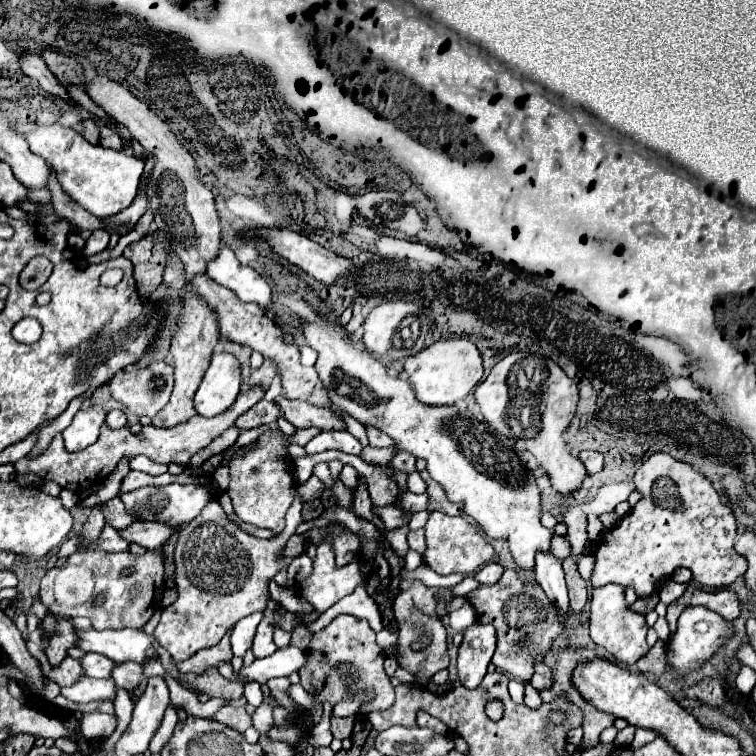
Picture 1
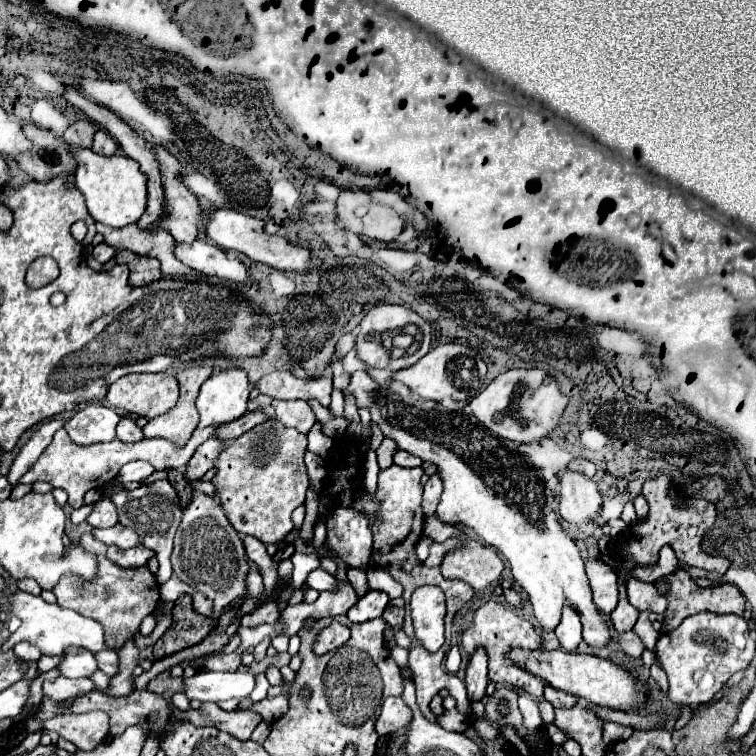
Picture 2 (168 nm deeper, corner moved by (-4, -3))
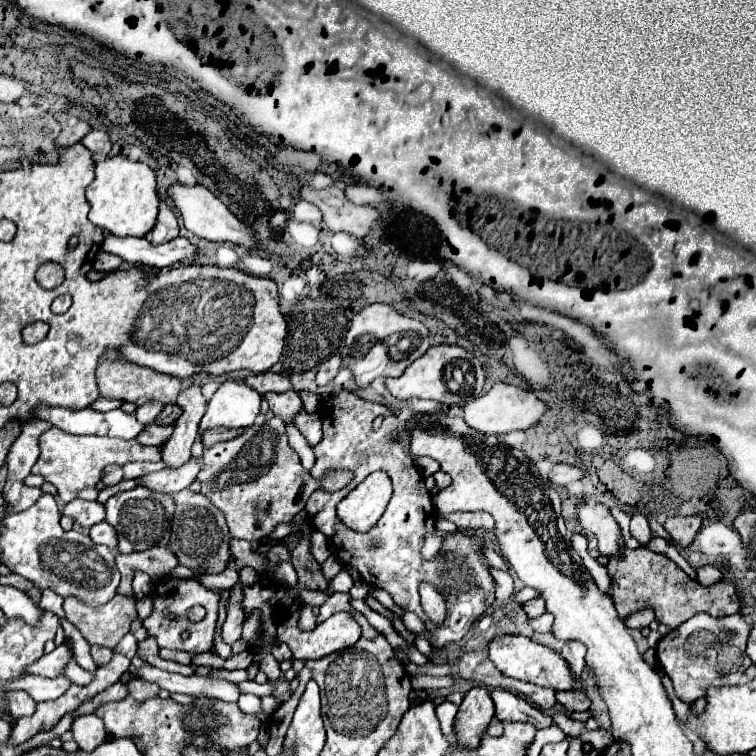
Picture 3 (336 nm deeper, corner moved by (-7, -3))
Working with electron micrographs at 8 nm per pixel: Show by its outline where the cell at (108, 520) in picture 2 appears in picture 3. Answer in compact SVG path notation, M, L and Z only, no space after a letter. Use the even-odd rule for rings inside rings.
M73 500L65 506L63 510L65 516L71 516L79 526L91 528L93 524L99 524L105 520L105 506L95 502L85 502L85 500Z

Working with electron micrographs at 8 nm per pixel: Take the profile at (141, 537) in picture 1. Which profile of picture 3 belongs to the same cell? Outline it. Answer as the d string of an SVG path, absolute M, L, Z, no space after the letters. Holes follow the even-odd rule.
M101 522L101 524L91 526L89 536L91 536L91 540L93 540L95 544L105 544L105 546L111 548L111 550L115 550L117 544L119 544L119 538L117 538L115 528L113 528L111 524L107 524L107 522Z

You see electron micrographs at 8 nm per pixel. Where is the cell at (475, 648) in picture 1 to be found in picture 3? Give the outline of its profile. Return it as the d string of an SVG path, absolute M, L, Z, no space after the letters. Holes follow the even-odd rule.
M473 686L465 694L457 712L457 726L455 726L457 742L465 748L475 748L493 716L495 716L495 706L487 688Z

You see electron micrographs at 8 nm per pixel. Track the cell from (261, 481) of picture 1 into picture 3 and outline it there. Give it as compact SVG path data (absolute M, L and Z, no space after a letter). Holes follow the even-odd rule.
M273 416L263 424L245 428L241 436L229 442L207 448L201 456L201 472L197 474L197 480L203 486L201 492L225 514L231 536L259 544L263 538L271 536L277 524L291 522L321 484L331 484L333 492L343 488L351 476L349 472L337 470L329 472L323 482L317 482L301 466L297 452L289 446L285 422L279 416Z

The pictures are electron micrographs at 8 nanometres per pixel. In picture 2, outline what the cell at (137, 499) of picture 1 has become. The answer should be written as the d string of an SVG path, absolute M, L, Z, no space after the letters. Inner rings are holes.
M158 480L150 486L138 486L134 490L120 490L112 498L112 504L118 508L118 522L126 528L134 528L138 536L142 536L140 544L146 548L152 548L158 556L160 568L158 568L158 582L164 584L172 576L172 564L170 564L170 550L172 550L172 540L174 532L180 524L180 514L178 514L178 494L172 488L168 480Z

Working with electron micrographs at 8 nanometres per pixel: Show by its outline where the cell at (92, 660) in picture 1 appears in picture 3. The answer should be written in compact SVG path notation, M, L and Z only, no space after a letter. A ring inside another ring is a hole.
M61 644L51 654L45 654L45 656L41 656L41 660L31 664L27 668L27 672L39 674L39 676L45 676L45 678L57 678L65 672L65 666L69 664L71 658L73 658L71 648L67 644Z

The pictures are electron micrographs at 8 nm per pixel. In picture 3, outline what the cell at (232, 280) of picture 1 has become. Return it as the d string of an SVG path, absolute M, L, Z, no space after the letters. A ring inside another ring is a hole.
M107 236L101 244L103 250L117 254L129 264L145 264L153 268L169 268L173 264L191 264L199 256L199 248L187 238L177 236L171 242L153 246L145 238L117 238Z

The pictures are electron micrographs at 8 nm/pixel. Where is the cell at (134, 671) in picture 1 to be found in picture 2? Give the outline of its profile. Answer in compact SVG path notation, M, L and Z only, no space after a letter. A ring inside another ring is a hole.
M96 652L94 658L98 660L98 668L106 674L106 676L114 676L118 672L118 654L116 652Z

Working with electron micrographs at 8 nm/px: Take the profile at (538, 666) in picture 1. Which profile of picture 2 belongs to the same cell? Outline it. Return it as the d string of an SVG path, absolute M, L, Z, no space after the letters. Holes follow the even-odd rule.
M546 686L546 690L544 690L544 700L548 700L554 708L572 708L578 702L576 696L562 694L562 692L558 692L556 688L550 688L550 686Z

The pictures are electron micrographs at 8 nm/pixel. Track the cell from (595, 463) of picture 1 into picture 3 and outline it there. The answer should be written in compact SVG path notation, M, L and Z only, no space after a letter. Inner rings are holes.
M557 464L553 466L553 470L549 472L549 482L553 482L555 486L565 486L573 480L581 480L585 476L585 472L579 466L571 466L571 464Z

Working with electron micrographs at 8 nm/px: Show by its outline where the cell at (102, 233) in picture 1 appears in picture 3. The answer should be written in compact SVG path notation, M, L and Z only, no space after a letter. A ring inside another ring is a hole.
M99 250L93 268L99 270L99 272L113 272L113 270L117 270L121 266L121 262L123 262L121 258L117 258L117 256L113 256L113 254L105 252L105 250Z

